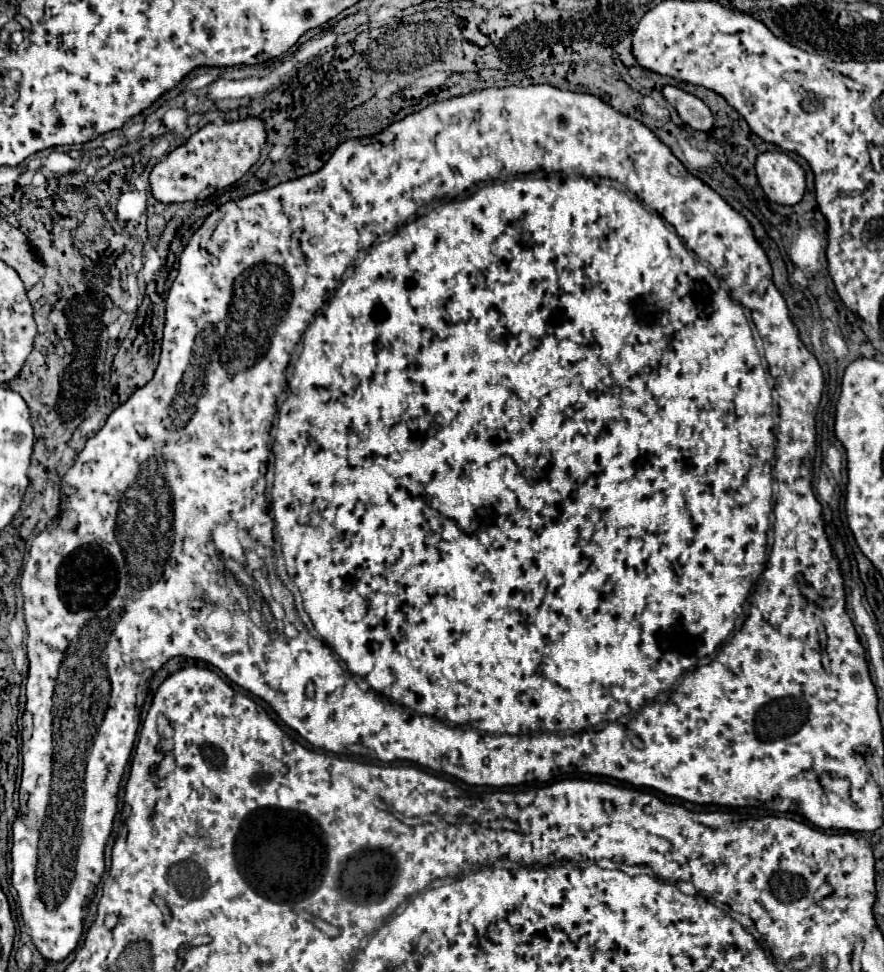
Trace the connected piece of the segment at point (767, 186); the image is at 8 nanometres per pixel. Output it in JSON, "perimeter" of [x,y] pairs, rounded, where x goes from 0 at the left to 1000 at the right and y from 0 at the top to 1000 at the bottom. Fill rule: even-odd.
{"perimeter":[[[865,155],[854,168],[859,190],[881,211],[899,211],[911,199],[911,176],[886,155]]]}

